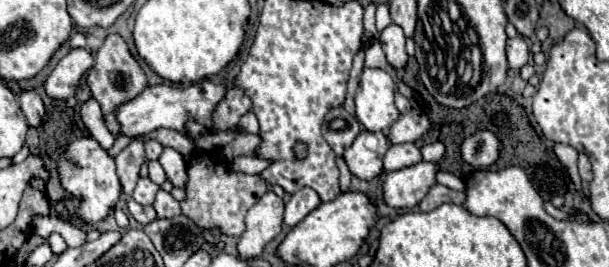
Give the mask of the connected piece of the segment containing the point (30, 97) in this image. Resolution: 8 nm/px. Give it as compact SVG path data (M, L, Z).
M22 90L18 94L18 100L20 100L20 108L22 108L28 124L38 126L44 116L44 102L42 102L40 94L36 90Z

